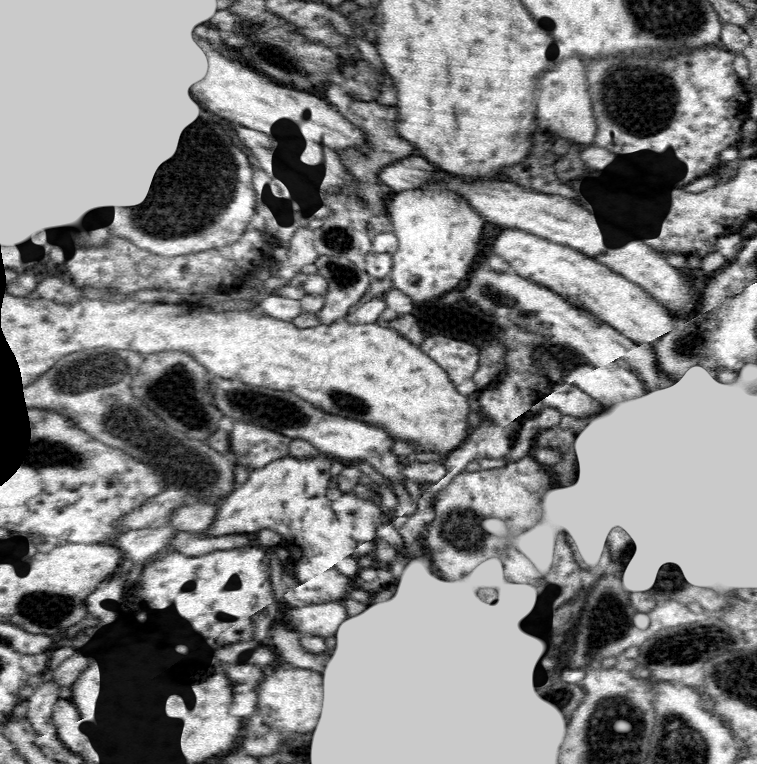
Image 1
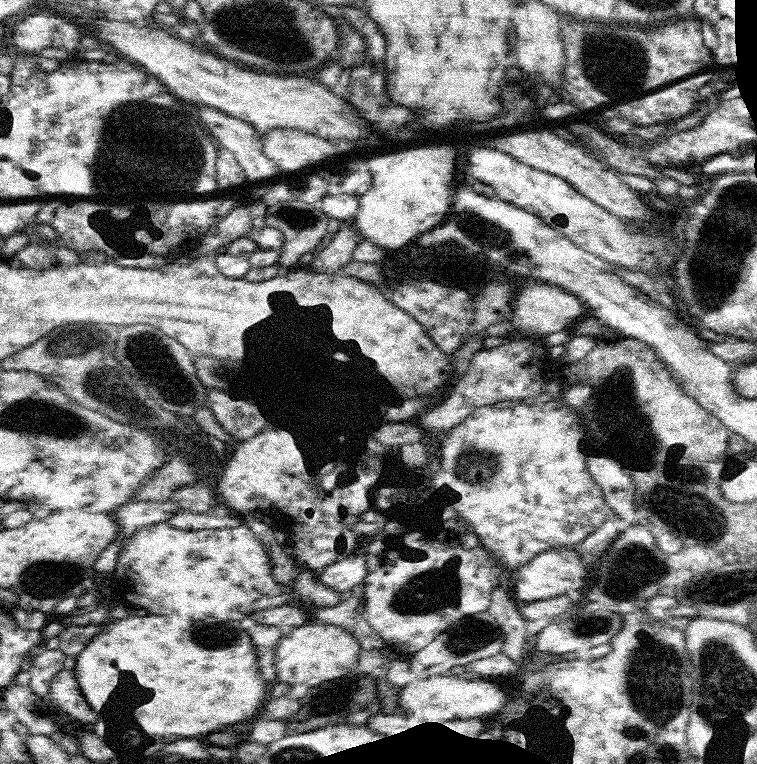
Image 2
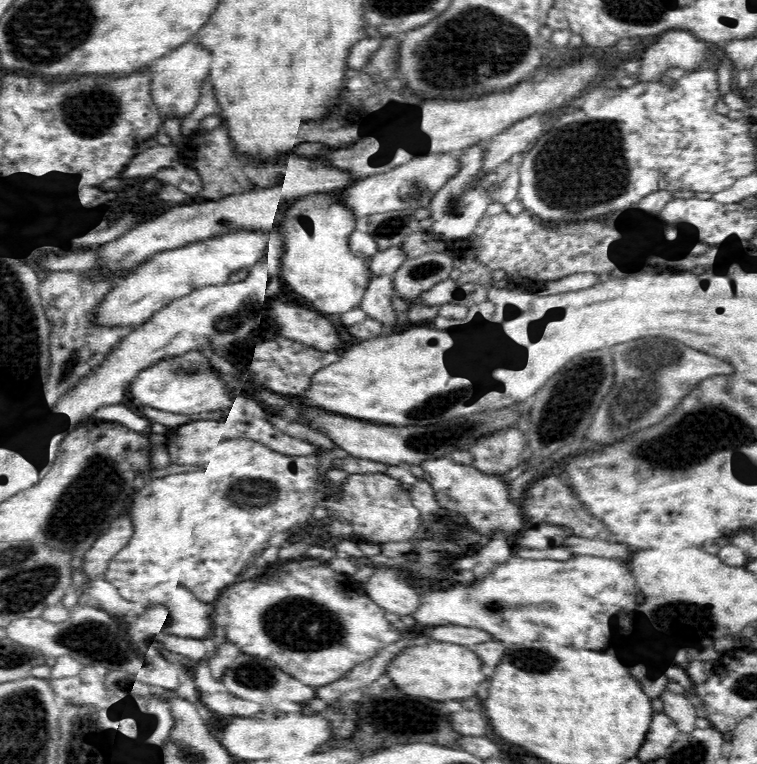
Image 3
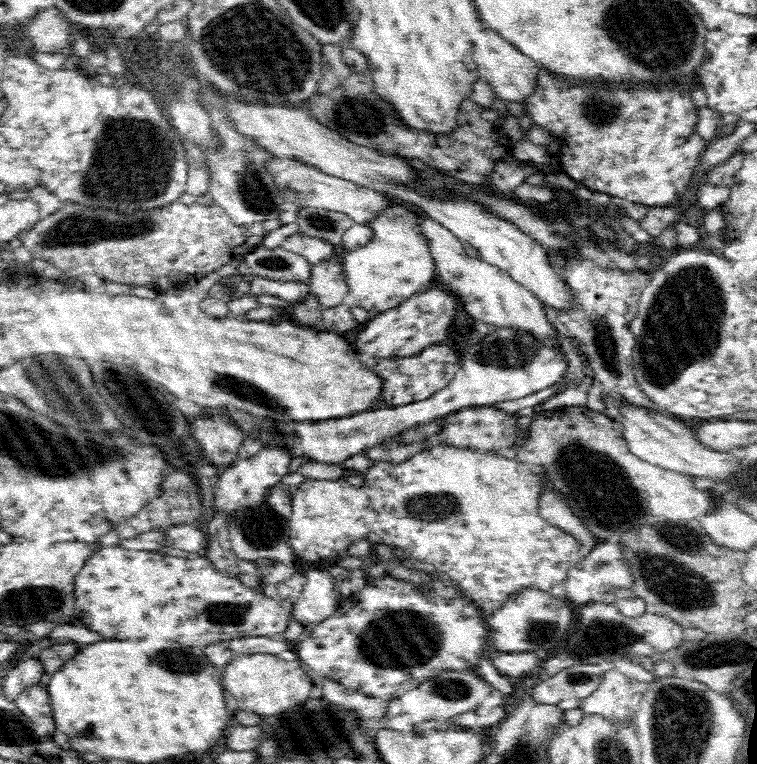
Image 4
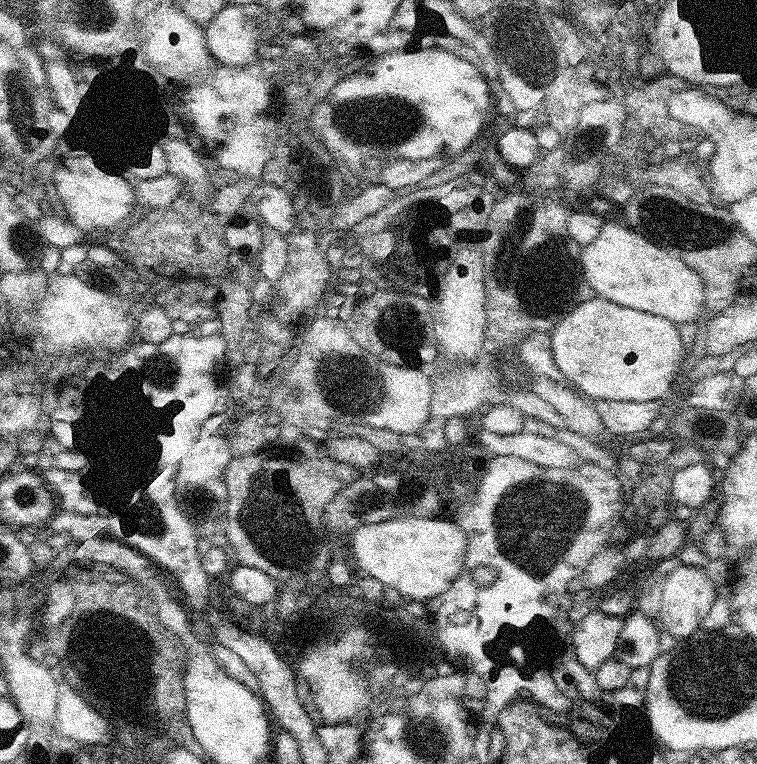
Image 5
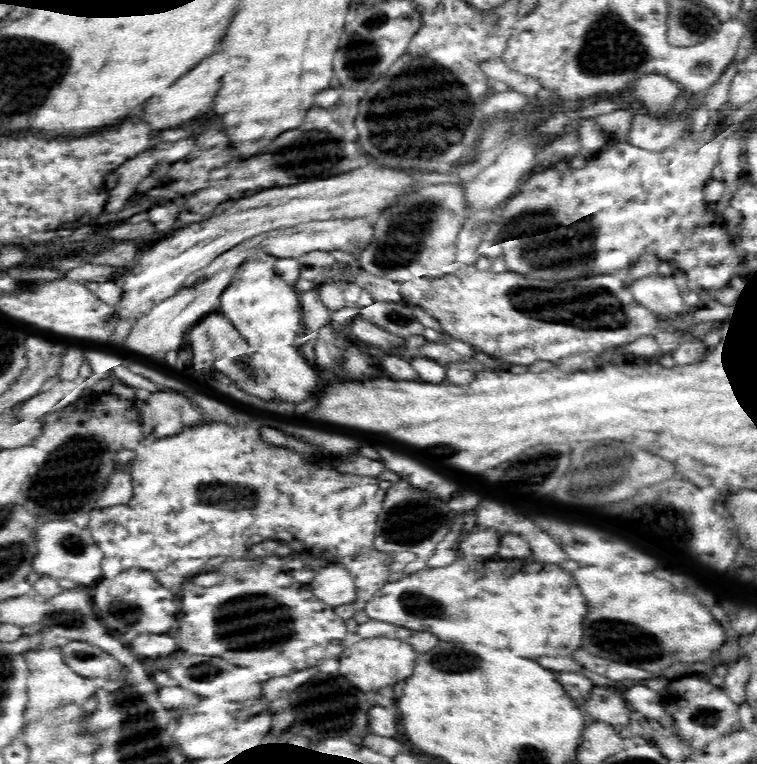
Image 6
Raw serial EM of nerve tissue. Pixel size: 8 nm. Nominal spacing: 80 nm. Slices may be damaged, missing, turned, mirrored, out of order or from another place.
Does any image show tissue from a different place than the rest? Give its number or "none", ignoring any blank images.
5

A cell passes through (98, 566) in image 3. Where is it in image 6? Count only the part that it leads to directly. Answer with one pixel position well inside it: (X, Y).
(119, 489)

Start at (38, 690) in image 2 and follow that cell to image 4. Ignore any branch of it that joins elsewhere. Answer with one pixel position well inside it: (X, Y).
(23, 674)

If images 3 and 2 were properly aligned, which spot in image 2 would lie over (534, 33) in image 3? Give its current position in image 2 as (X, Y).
(200, 9)

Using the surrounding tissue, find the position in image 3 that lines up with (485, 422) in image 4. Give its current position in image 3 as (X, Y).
(195, 437)

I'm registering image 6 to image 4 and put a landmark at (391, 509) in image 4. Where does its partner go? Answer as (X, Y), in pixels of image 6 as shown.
(266, 503)

